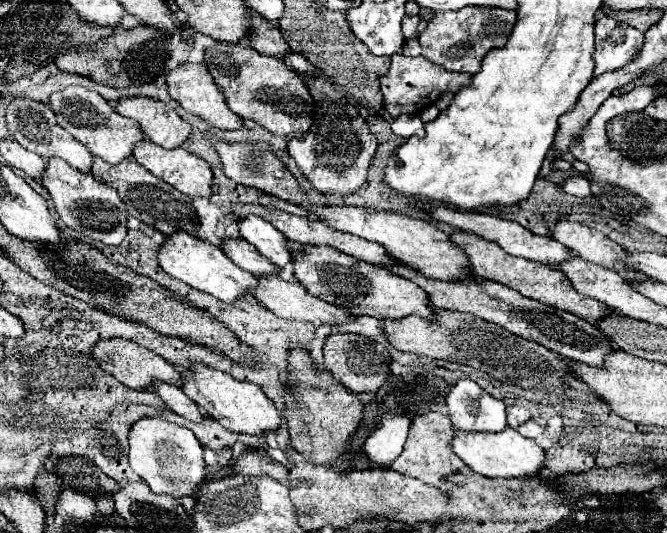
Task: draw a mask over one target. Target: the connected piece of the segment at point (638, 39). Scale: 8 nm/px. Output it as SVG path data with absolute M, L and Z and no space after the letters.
M601 15L595 23L595 76L613 72L637 58L645 36L629 24Z

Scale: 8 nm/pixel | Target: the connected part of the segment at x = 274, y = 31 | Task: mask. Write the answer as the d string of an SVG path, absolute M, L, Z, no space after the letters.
M251 14L251 24L255 26L255 34L251 34L249 44L265 54L265 56L273 56L273 58L287 58L291 54L289 44L285 42L283 34L279 28L275 28L275 24L263 22L263 18L259 18L259 14Z

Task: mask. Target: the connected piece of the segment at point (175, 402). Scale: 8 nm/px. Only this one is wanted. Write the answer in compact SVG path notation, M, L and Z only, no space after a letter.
M155 382L155 392L163 398L163 402L179 416L185 416L191 422L203 422L205 414L201 412L201 408L179 388L173 384L163 384L163 382Z

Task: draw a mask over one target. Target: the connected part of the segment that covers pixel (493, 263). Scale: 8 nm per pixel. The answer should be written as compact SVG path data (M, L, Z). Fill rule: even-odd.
M457 232L457 234L451 236L451 240L455 244L459 244L469 254L469 264L473 268L473 274L479 276L479 278L493 280L493 282L499 282L503 286L509 286L509 288L525 294L527 298L539 300L539 302L543 302L547 306L553 306L553 308L559 308L563 312L571 312L571 314L579 316L587 322L593 322L593 324L597 324L599 320L613 314L613 310L609 306L605 306L603 302L581 296L573 288L569 278L559 268L551 268L551 266L547 268L547 266L539 266L539 262L531 262L531 260L525 260L525 258L515 258L515 256L507 254L499 244L487 242L479 236L473 236L473 234L467 234L467 232Z

